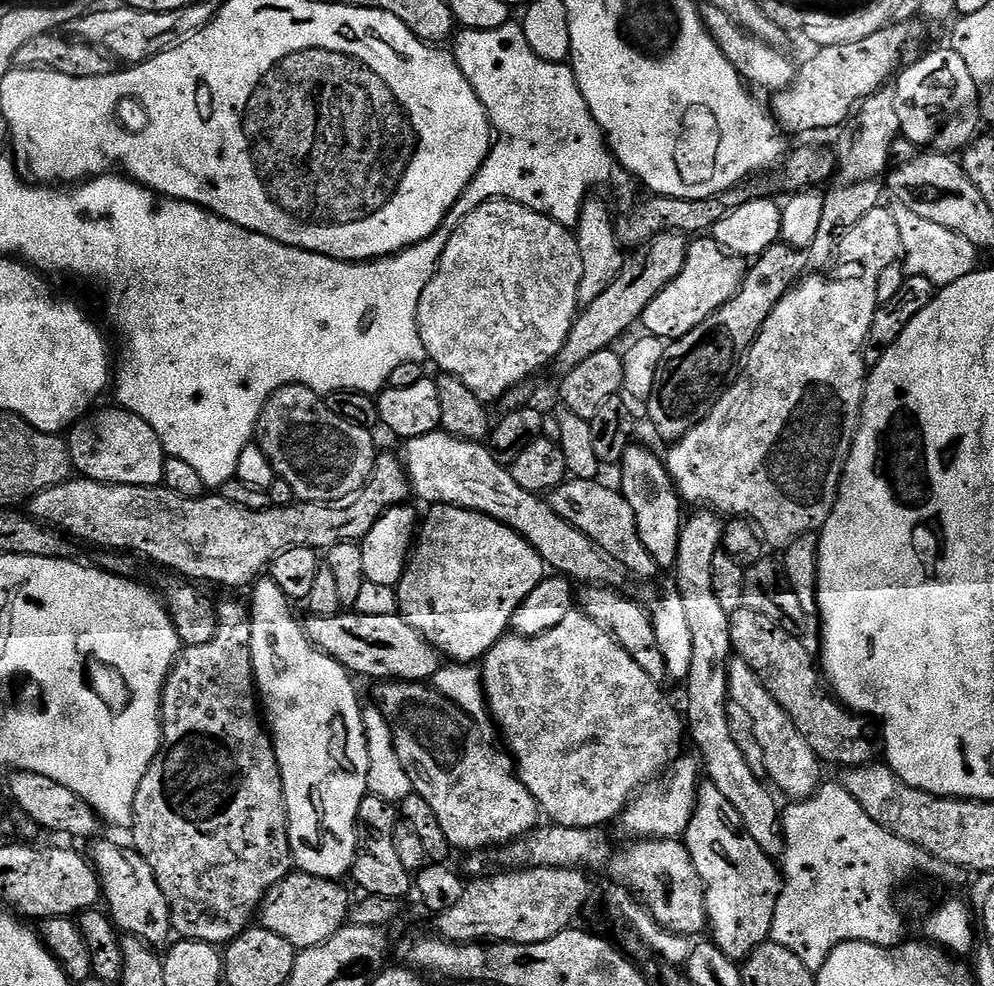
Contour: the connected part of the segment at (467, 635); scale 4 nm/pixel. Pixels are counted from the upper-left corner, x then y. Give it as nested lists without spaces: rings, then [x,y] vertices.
[[[434,504],[422,516],[418,539],[396,585],[396,602],[403,616],[418,634],[424,636],[449,661],[471,665],[479,661],[509,631],[514,610],[546,575],[544,559],[513,528],[469,508]]]

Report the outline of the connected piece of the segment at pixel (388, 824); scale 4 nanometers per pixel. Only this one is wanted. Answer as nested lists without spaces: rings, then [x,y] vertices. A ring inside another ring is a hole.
[[[367,795],[358,806],[356,826],[358,839],[356,842],[356,860],[352,864],[351,879],[356,879],[356,884],[361,893],[370,896],[395,896],[404,898],[404,895],[414,888],[413,873],[402,866],[398,854],[394,850],[392,829],[398,823],[398,808],[393,801],[383,800],[374,795]]]

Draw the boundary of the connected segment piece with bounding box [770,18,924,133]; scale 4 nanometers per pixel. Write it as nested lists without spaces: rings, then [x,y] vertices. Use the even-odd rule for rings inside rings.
[[[914,20],[893,22],[887,28],[870,34],[870,38],[862,38],[862,42],[817,47],[813,51],[816,53],[802,64],[796,81],[771,97],[770,111],[777,125],[785,133],[839,129],[856,111],[860,101],[880,91],[897,75],[900,60],[912,62],[917,59],[916,47],[924,40],[924,28]]]

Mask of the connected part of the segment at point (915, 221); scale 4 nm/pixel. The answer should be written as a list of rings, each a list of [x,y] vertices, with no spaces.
[[[897,203],[892,208],[894,222],[898,222],[902,267],[909,276],[930,278],[937,289],[958,282],[958,278],[966,278],[966,274],[977,271],[976,256],[978,250],[962,234],[954,230],[946,230],[946,226],[938,226],[938,222],[930,222],[926,218],[918,218],[914,210],[905,204]]]

